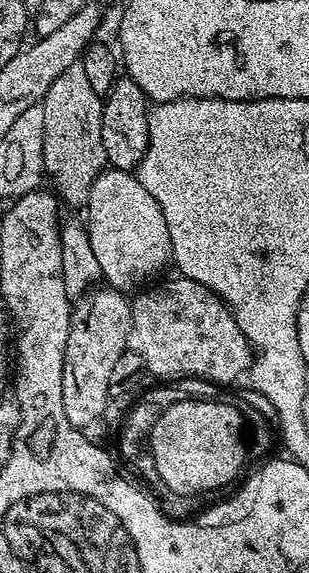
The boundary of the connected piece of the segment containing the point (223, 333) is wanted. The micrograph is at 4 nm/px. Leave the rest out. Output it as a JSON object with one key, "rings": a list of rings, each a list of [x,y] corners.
{"rings":[[[175,276],[172,282],[162,282],[130,299],[131,327],[127,333],[127,348],[145,360],[147,374],[156,374],[159,378],[204,378],[207,382],[235,382],[242,374],[244,377],[251,368],[253,347],[245,332],[241,332],[231,307],[208,286],[192,278]]]}

